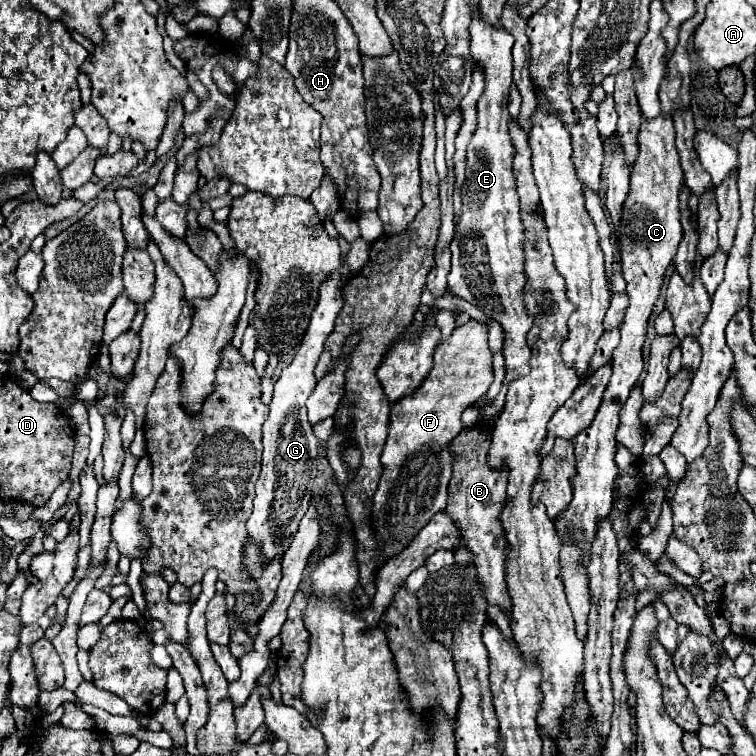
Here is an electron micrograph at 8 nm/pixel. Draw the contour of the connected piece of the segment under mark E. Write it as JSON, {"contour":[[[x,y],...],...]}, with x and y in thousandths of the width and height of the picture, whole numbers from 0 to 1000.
{"contour":[[[624,7],[622,30],[622,70],[627,83],[640,89],[643,115],[632,131],[632,165],[619,192],[616,205],[616,239],[611,250],[611,290],[603,311],[595,321],[598,356],[593,361],[595,385],[638,409],[646,419],[659,425],[669,438],[667,475],[672,496],[669,501],[685,501],[701,491],[701,459],[696,456],[696,440],[704,433],[704,422],[696,414],[690,398],[693,382],[693,298],[688,292],[688,271],[683,258],[683,242],[677,231],[680,192],[672,179],[672,120],[677,112],[677,46],[672,41],[638,30],[632,22],[632,7]]]}

